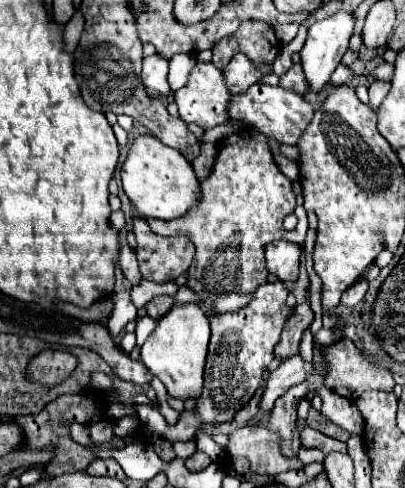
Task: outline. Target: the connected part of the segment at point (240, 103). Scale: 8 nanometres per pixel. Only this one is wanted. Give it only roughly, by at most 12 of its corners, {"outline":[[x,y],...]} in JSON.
{"outline":[[255,83],[227,115],[297,145],[313,107],[295,91]]}

